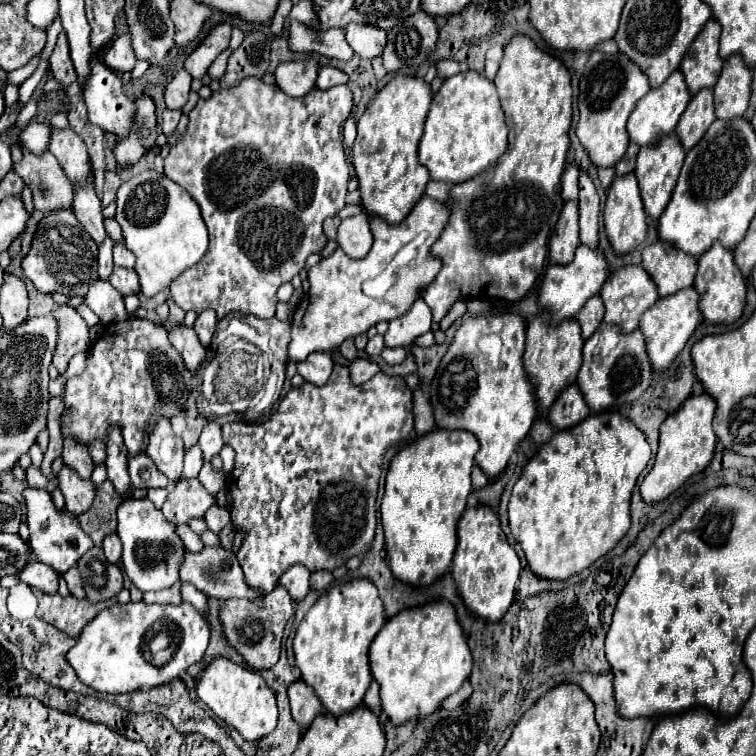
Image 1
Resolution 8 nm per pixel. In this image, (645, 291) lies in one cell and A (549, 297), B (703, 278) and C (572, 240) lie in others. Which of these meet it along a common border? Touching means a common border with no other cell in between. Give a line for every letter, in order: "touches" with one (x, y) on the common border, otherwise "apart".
A: touches (604, 283)
B: apart
C: apart

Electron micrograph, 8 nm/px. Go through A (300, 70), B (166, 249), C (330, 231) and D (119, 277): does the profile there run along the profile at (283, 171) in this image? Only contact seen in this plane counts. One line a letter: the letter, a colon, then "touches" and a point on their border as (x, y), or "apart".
A: touches (291, 95)
B: touches (202, 219)
C: touches (323, 223)
D: apart

